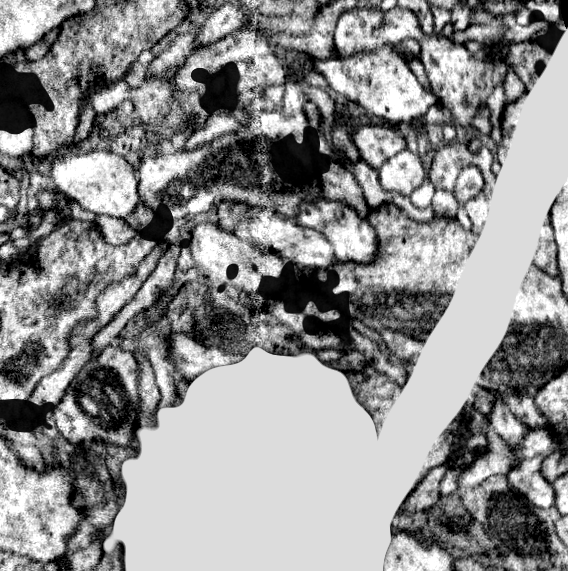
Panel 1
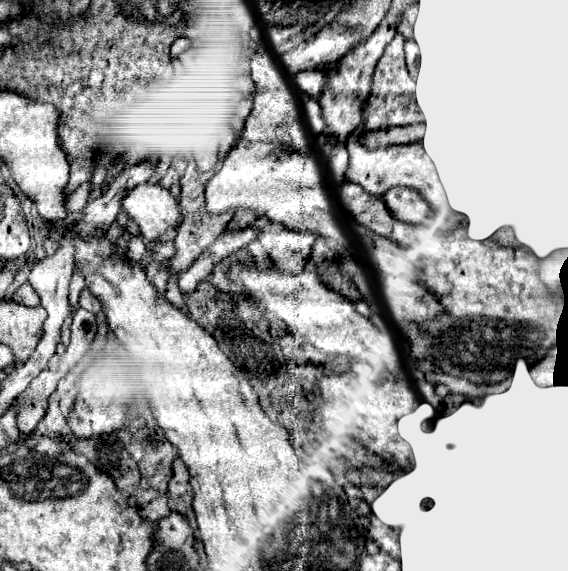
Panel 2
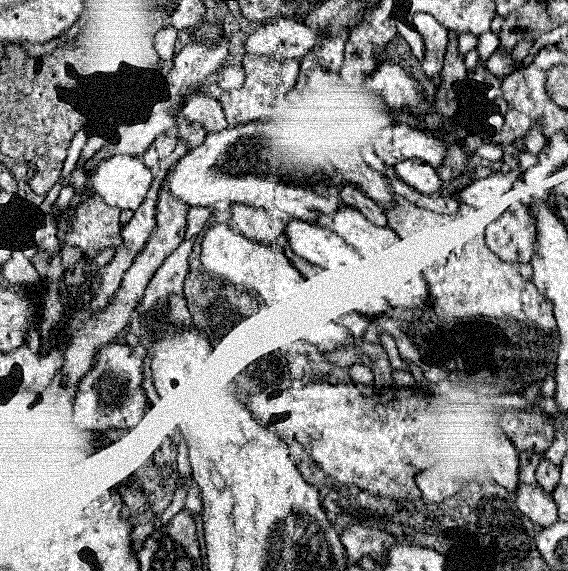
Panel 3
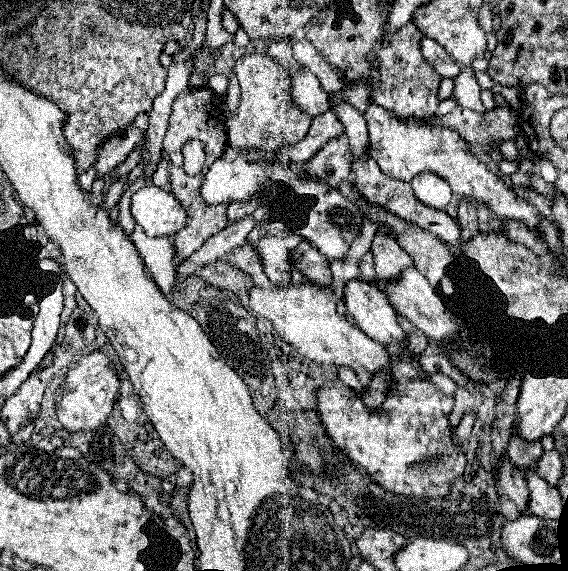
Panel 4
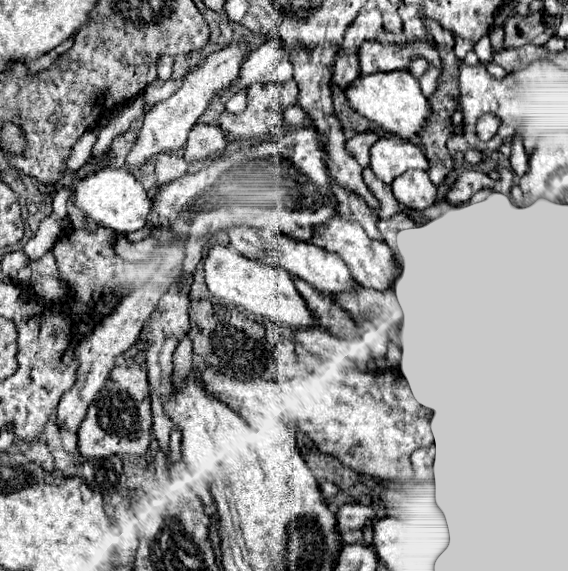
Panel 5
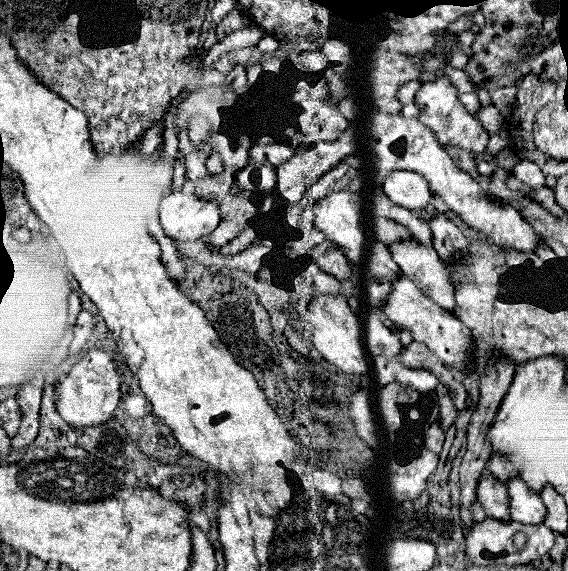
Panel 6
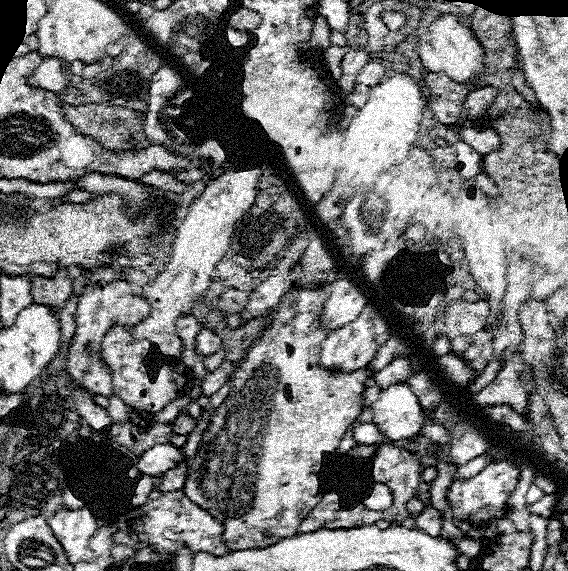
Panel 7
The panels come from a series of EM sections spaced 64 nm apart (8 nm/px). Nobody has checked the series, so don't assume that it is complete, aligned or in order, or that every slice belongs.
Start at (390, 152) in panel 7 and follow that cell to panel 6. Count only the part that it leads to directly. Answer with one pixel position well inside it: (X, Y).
(186, 218)

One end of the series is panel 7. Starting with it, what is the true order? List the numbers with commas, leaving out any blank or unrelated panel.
7, 1, 5, 3, 2, 4, 6

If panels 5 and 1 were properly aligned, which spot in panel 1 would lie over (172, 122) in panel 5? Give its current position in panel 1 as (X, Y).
(157, 103)

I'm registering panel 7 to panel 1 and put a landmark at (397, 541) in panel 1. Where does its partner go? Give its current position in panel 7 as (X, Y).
(44, 349)

